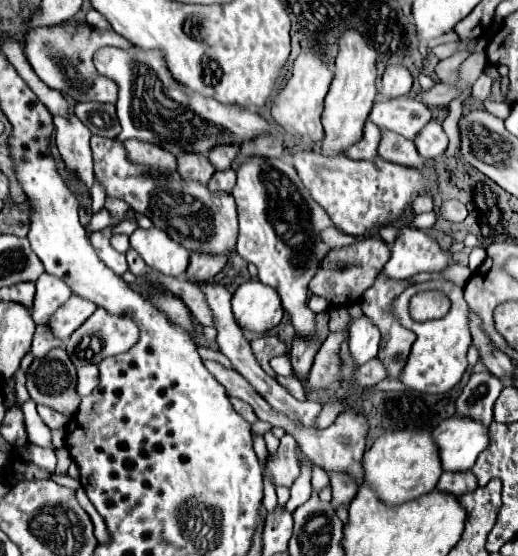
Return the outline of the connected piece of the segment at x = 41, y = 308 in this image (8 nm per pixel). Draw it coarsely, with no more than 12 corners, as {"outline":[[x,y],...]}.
{"outline":[[44,273],[36,283],[34,321],[46,325],[72,291],[62,279]]}

